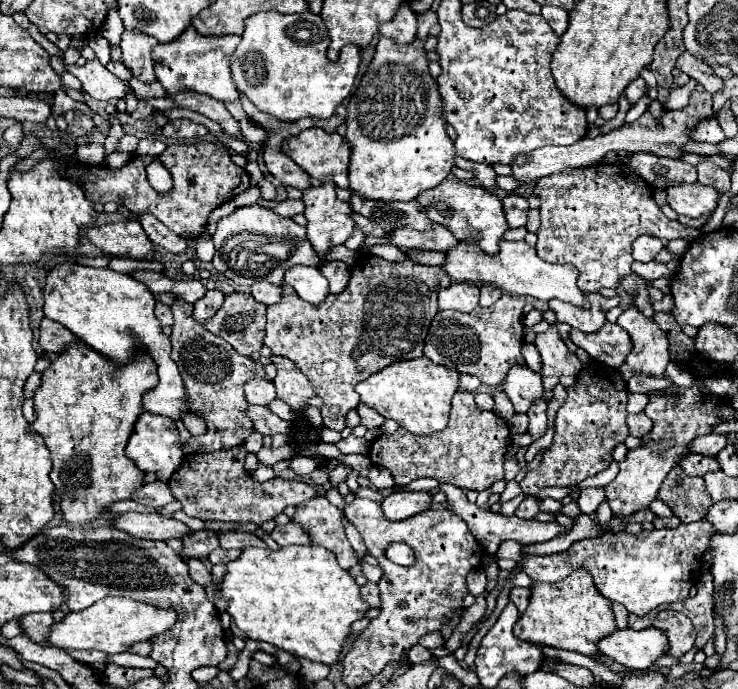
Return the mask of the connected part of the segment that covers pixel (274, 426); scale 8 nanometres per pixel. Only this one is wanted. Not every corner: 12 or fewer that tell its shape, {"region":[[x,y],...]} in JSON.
{"region":[[248,406],[260,434],[290,434],[292,422],[278,418],[266,406]]}

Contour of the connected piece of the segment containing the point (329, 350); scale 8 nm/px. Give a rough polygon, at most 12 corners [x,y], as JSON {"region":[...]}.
{"region":[[358,256],[324,304],[284,284],[264,344],[342,432],[358,382],[422,356],[442,266]]}

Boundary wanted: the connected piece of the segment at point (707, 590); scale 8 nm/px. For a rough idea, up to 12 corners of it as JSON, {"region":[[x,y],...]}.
{"region":[[712,574],[696,584],[698,592],[672,608],[696,628],[696,646],[714,636]]}

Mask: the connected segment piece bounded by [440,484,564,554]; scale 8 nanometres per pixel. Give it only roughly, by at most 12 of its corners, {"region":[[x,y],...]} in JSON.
{"region":[[442,484],[450,510],[488,554],[500,542],[546,542],[564,534],[556,520],[538,522],[486,512],[466,492]]}

